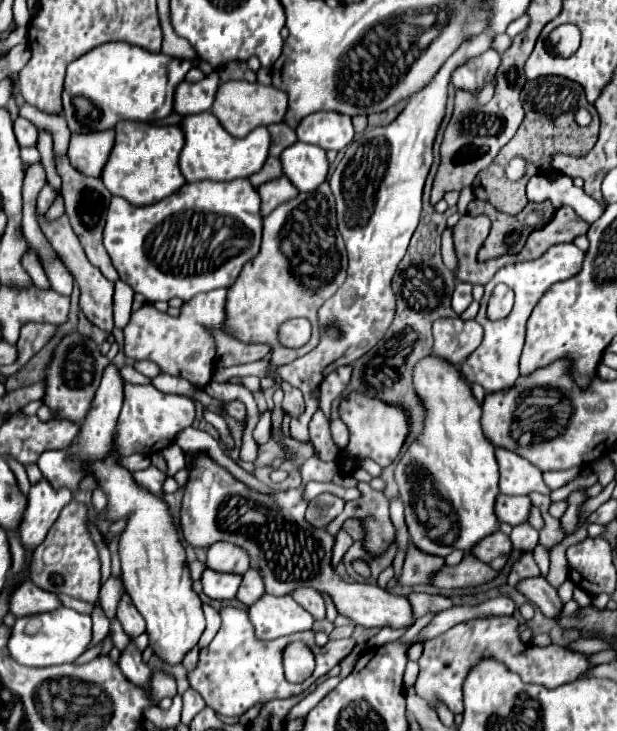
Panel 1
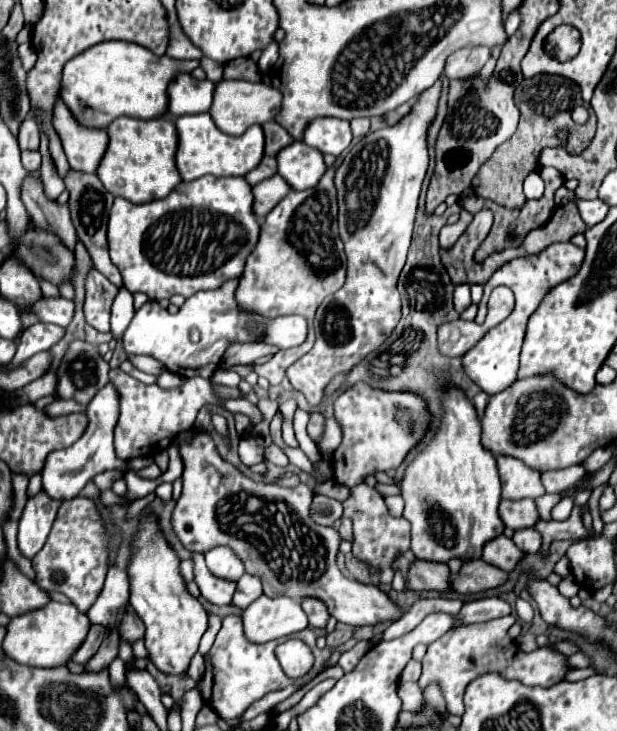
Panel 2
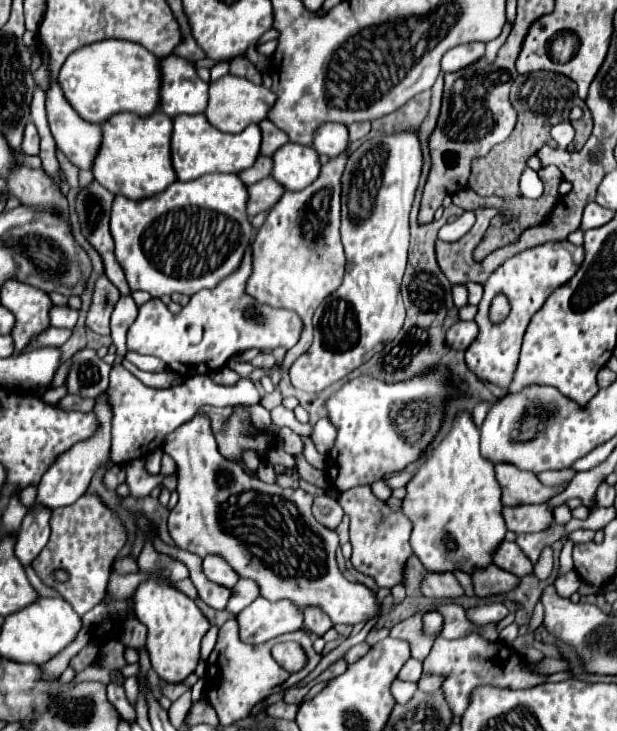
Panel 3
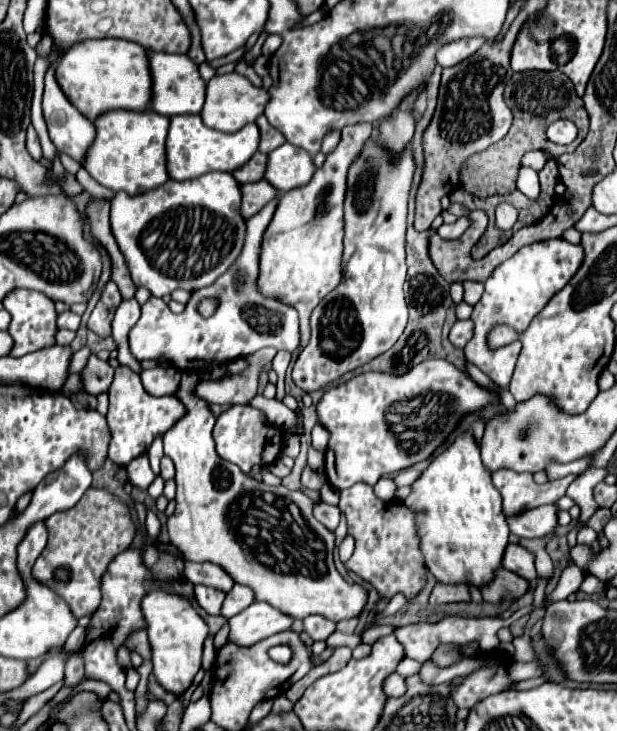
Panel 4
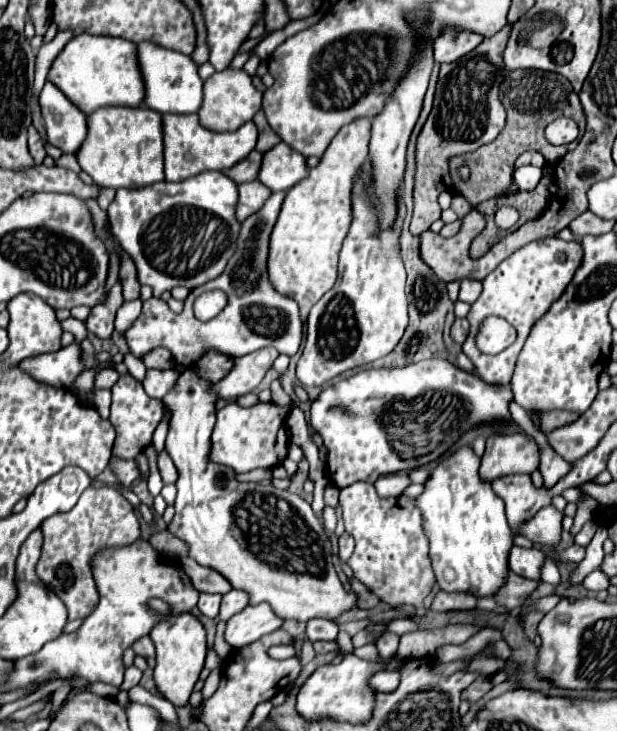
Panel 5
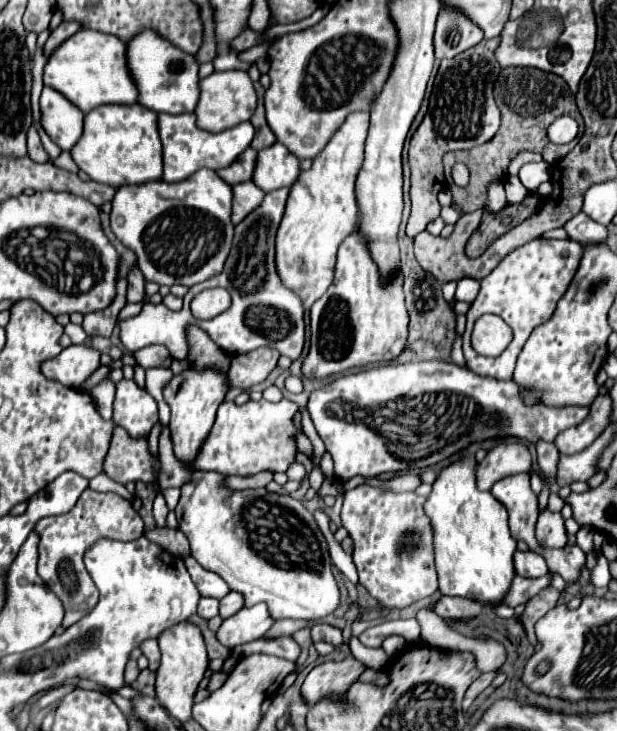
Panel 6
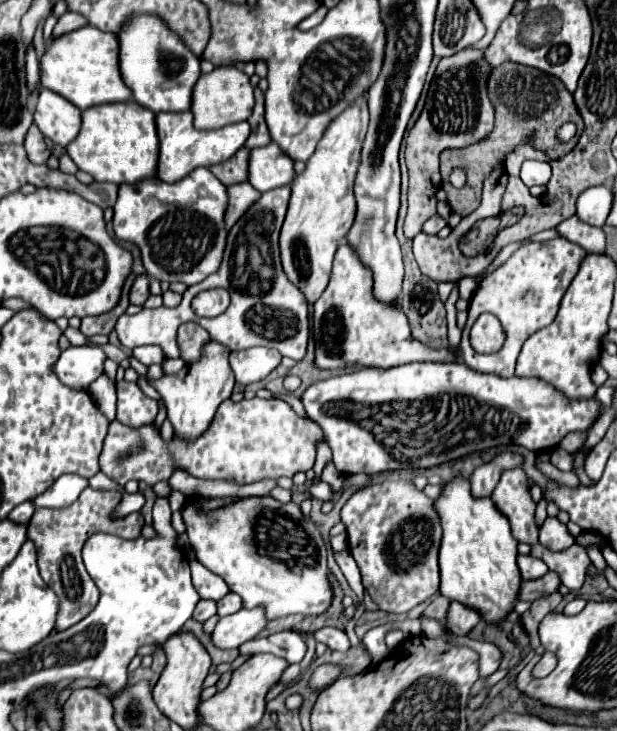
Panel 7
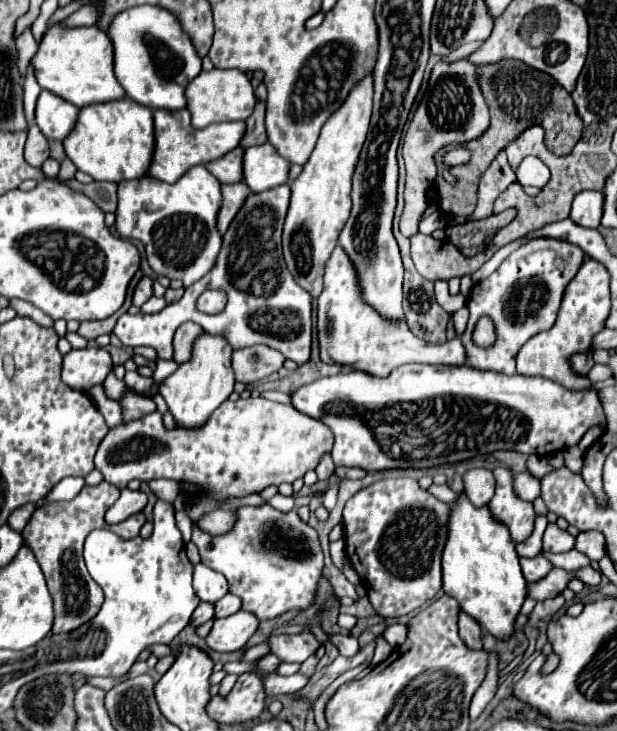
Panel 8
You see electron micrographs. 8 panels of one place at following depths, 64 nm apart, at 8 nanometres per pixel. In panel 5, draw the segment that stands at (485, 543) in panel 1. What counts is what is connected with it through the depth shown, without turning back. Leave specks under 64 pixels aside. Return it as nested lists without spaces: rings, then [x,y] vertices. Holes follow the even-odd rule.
[[[514,546],[510,552],[510,570],[524,578],[540,580],[542,564],[544,564],[544,554],[538,548]]]

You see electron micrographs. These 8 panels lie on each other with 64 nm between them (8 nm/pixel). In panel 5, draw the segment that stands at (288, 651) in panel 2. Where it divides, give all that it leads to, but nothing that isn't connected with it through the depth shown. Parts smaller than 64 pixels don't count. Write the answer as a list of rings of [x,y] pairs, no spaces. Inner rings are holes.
[[[280,644],[280,646],[272,646],[272,648],[268,650],[268,654],[270,654],[272,658],[284,660],[284,658],[292,658],[292,656],[296,654],[296,648],[294,648],[294,644]]]

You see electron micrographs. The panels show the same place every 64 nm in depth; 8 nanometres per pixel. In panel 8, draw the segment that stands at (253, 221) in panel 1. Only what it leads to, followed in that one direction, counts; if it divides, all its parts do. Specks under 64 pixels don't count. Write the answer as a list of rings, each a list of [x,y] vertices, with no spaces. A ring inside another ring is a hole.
[[[204,166],[190,168],[174,184],[142,176],[118,184],[116,228],[122,238],[140,240],[144,244],[148,264],[154,272],[170,280],[178,278],[184,282],[184,288],[188,288],[214,266],[220,252],[222,236],[216,230],[220,204],[220,182]]]

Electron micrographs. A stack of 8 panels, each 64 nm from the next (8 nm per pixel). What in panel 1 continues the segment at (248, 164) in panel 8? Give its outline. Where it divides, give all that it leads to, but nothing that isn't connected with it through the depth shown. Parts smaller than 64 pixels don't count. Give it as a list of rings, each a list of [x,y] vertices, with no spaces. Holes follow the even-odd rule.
[[[296,142],[280,154],[284,176],[300,190],[316,190],[328,176],[328,160],[322,148]]]

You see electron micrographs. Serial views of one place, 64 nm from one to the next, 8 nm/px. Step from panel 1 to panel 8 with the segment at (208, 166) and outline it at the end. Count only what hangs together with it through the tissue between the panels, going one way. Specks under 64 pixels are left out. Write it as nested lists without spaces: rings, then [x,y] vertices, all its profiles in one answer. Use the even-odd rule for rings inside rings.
[[[186,108],[180,112],[154,110],[154,156],[148,168],[148,176],[172,184],[192,166],[218,160],[230,150],[234,150],[240,144],[240,138],[244,136],[244,132],[246,132],[244,122],[220,122],[220,124],[210,124],[208,128],[196,130],[190,124],[190,112]]]

